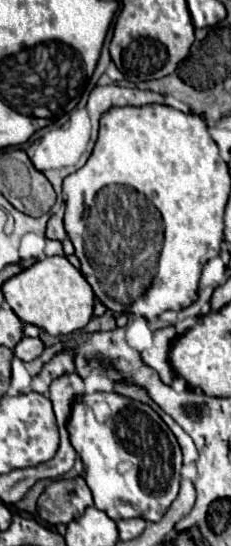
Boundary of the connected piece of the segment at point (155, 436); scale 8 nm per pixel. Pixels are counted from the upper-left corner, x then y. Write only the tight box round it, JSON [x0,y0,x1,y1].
[67,392,181,522]

